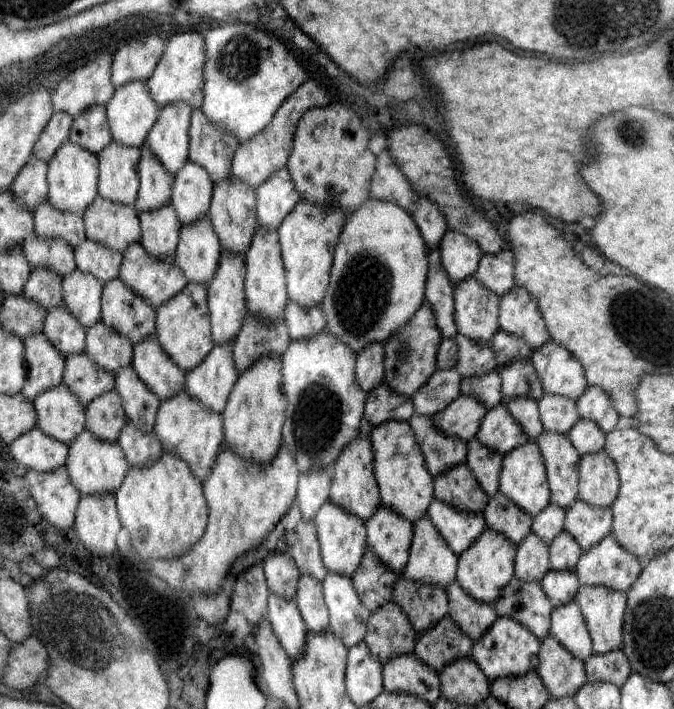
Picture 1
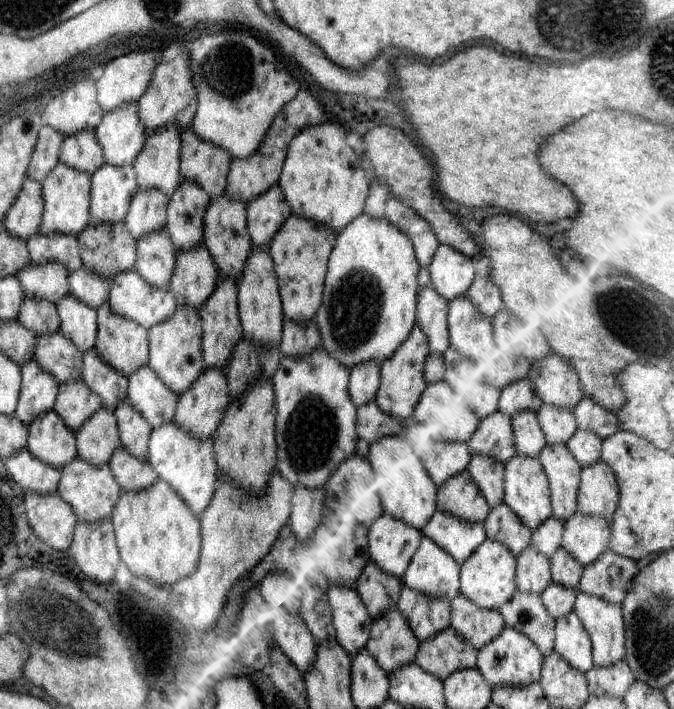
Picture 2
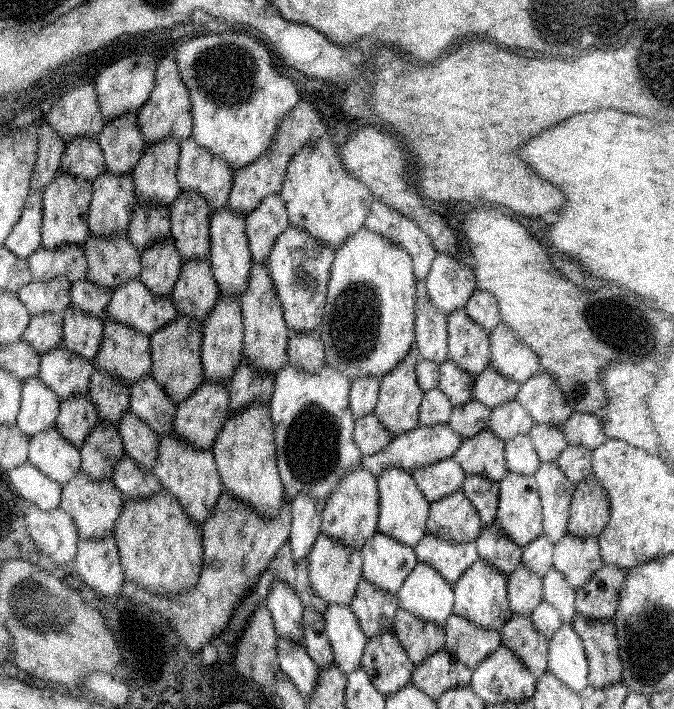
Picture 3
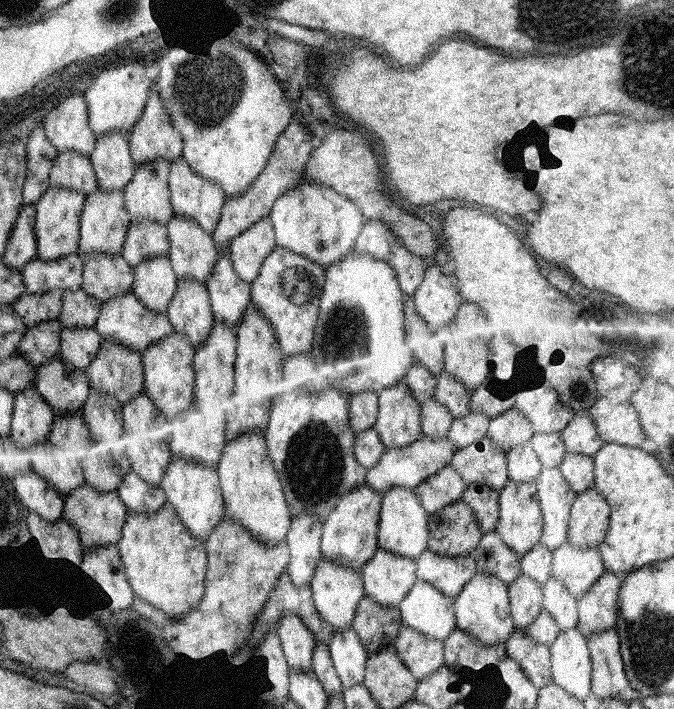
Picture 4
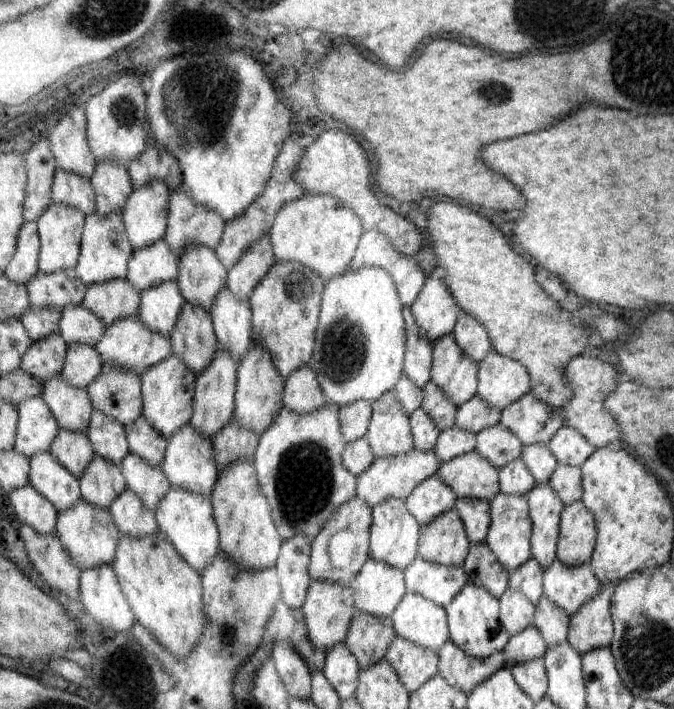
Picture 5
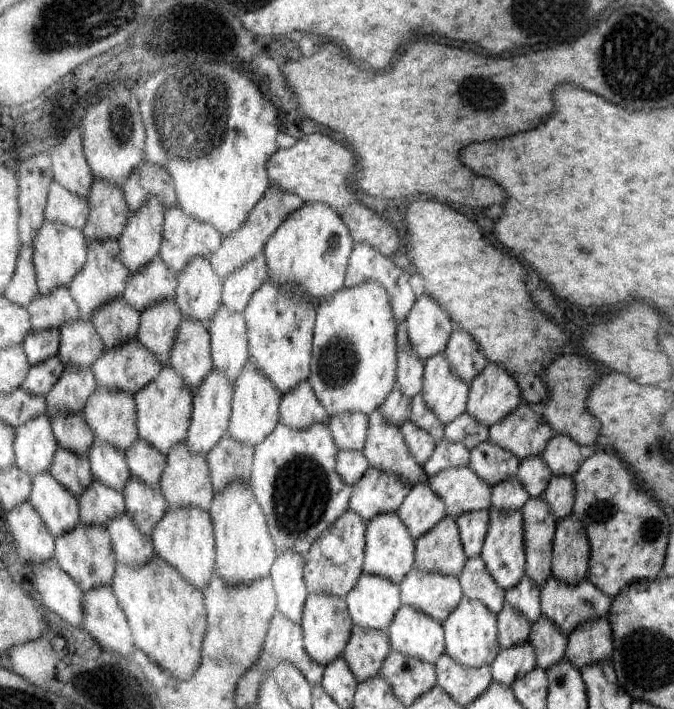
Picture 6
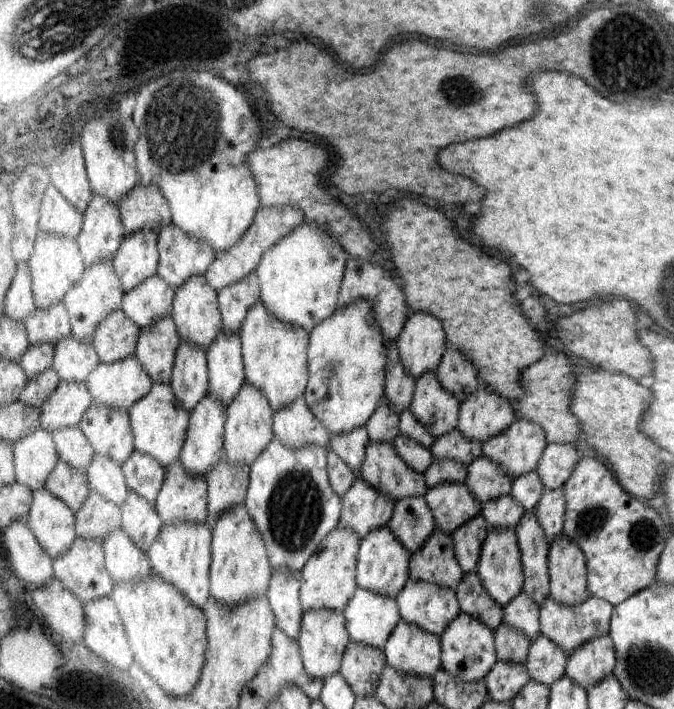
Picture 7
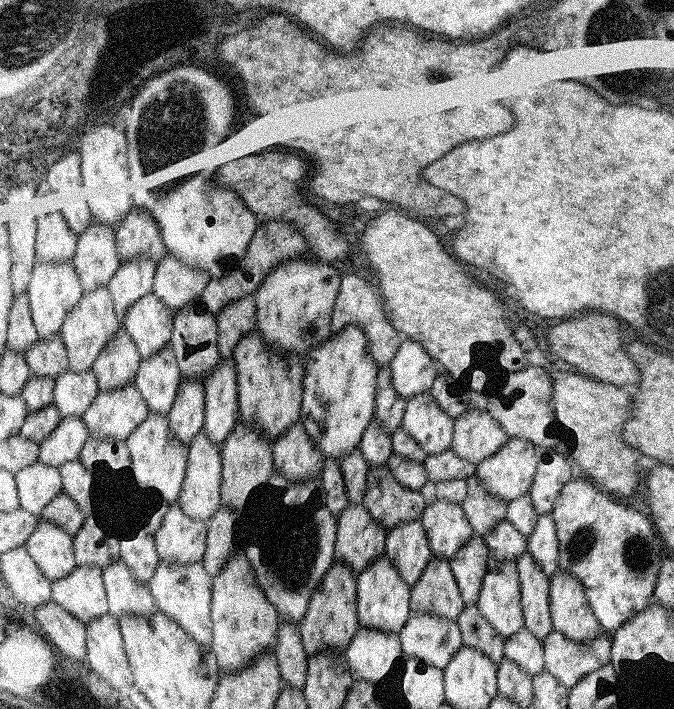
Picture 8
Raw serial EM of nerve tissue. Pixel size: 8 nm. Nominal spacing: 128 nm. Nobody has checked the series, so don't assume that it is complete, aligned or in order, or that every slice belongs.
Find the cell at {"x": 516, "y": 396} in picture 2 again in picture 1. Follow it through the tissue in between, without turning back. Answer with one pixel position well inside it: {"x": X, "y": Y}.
{"x": 520, "y": 380}

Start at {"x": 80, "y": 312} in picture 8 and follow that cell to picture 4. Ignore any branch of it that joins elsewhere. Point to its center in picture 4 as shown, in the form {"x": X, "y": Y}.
{"x": 106, "y": 221}

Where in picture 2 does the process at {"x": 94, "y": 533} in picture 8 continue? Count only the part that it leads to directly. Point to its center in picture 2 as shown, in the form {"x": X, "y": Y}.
{"x": 99, "y": 440}

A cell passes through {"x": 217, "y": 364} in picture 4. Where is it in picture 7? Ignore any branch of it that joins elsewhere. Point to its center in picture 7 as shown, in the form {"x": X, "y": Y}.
{"x": 204, "y": 448}

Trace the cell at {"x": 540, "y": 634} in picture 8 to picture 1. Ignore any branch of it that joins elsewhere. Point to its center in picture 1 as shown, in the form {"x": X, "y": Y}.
{"x": 562, "y": 460}

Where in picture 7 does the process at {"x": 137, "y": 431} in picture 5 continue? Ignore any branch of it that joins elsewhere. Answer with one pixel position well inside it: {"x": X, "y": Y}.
{"x": 143, "y": 472}

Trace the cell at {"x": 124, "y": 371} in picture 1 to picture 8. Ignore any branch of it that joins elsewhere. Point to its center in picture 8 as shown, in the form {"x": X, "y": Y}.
{"x": 139, "y": 550}

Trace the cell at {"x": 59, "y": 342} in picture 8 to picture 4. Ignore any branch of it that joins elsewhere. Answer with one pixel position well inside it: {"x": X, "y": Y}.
{"x": 65, "y": 274}

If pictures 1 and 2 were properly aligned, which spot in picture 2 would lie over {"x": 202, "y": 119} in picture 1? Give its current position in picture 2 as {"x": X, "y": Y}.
{"x": 198, "y": 123}

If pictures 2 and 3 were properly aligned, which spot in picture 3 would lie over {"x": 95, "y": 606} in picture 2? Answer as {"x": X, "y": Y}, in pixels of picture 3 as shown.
{"x": 99, "y": 602}

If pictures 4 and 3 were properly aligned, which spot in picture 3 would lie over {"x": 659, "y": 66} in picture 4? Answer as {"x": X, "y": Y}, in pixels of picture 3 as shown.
{"x": 664, "y": 65}

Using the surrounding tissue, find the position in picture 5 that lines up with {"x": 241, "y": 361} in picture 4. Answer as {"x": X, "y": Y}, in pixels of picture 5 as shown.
{"x": 246, "y": 360}

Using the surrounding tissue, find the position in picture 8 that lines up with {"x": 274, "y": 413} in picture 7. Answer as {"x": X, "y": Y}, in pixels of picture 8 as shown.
{"x": 276, "y": 420}

